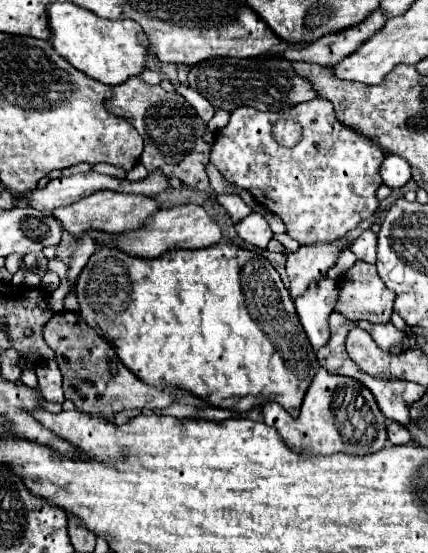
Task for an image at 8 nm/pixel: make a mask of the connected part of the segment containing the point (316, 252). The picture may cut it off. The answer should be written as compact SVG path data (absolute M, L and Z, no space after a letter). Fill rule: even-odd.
M335 240L335 242L317 242L309 246L301 246L297 252L287 254L287 274L289 274L289 292L293 298L301 296L311 280L327 274L327 270L337 262L339 254L351 246L351 240Z

